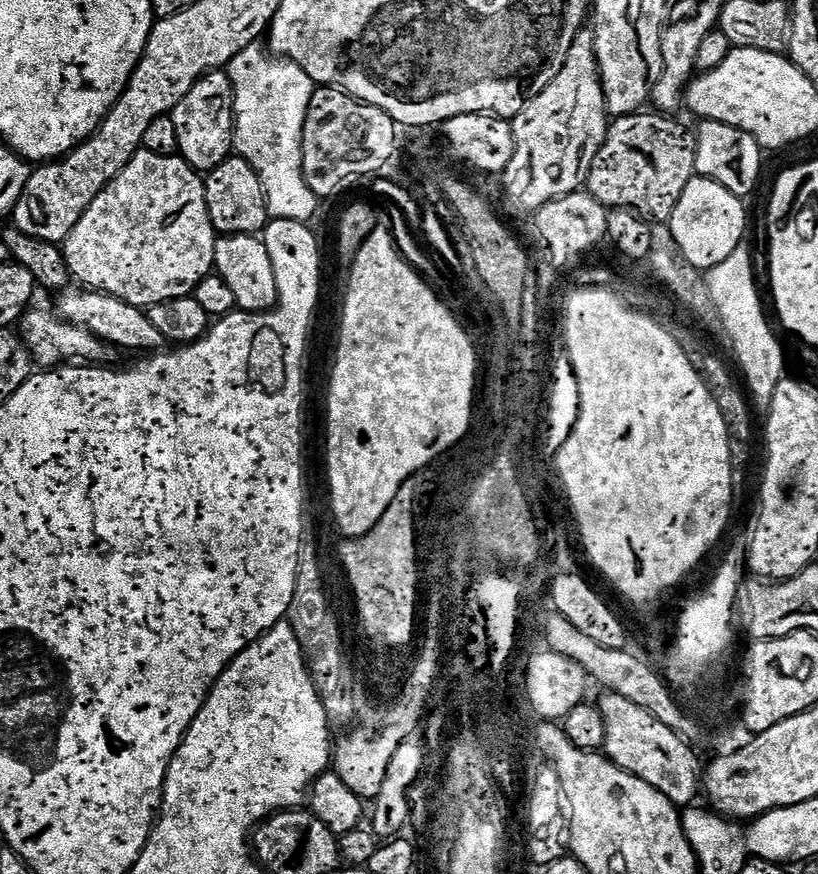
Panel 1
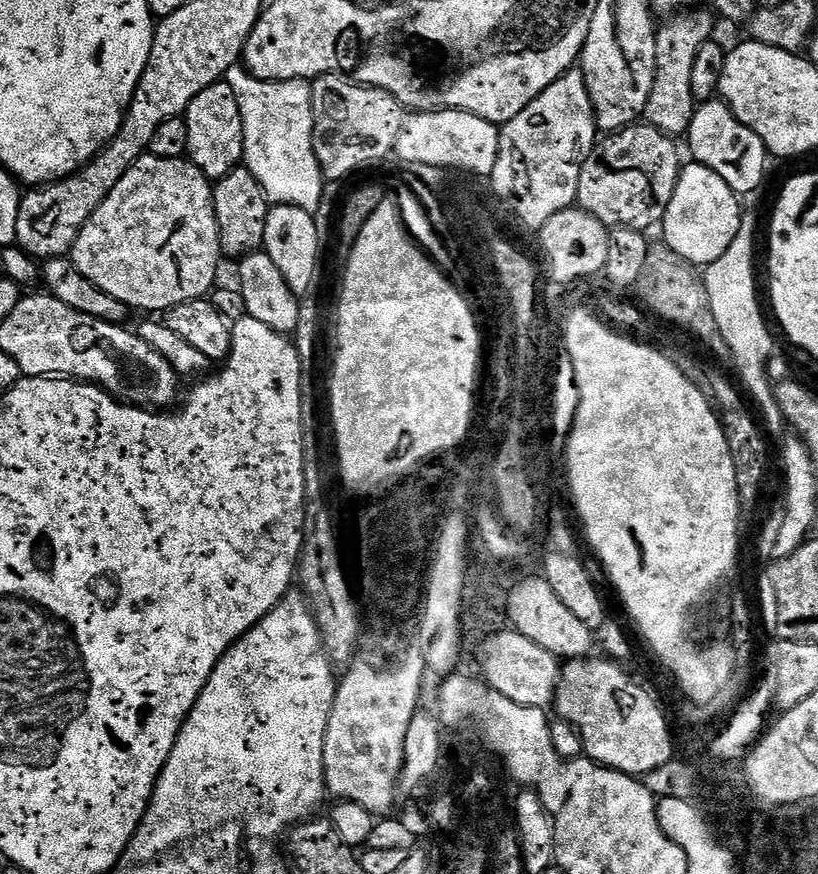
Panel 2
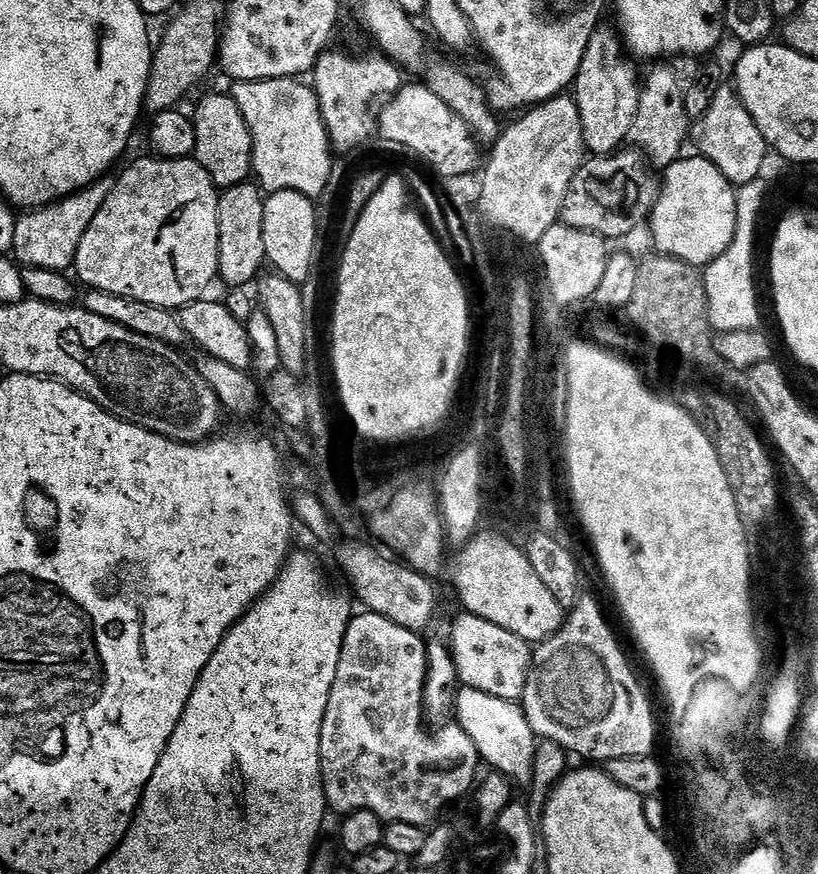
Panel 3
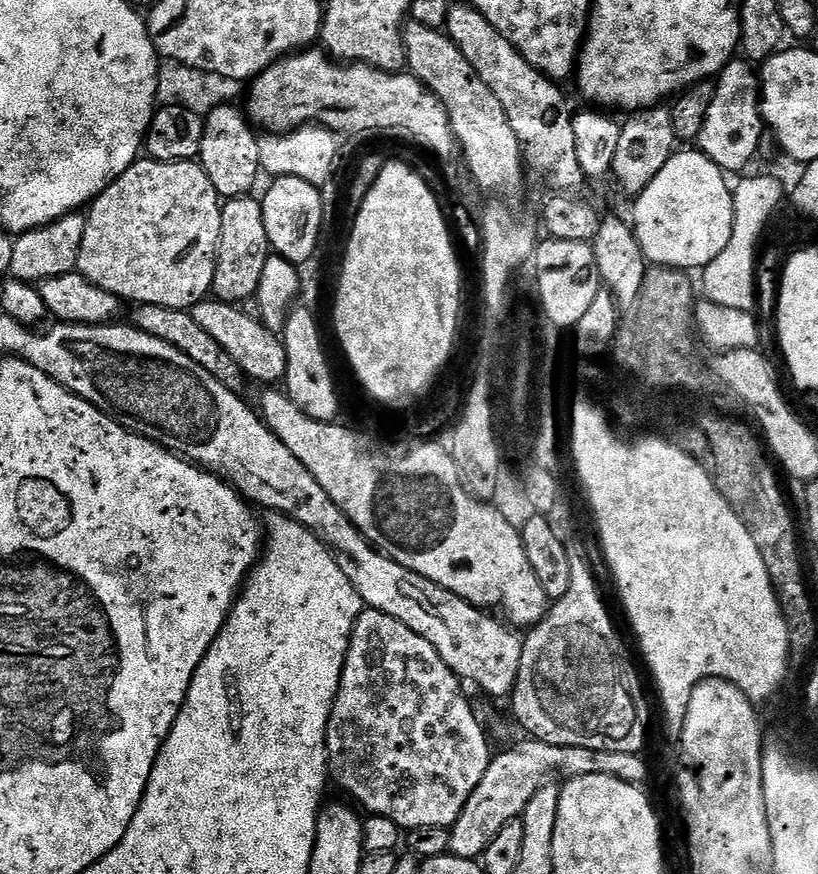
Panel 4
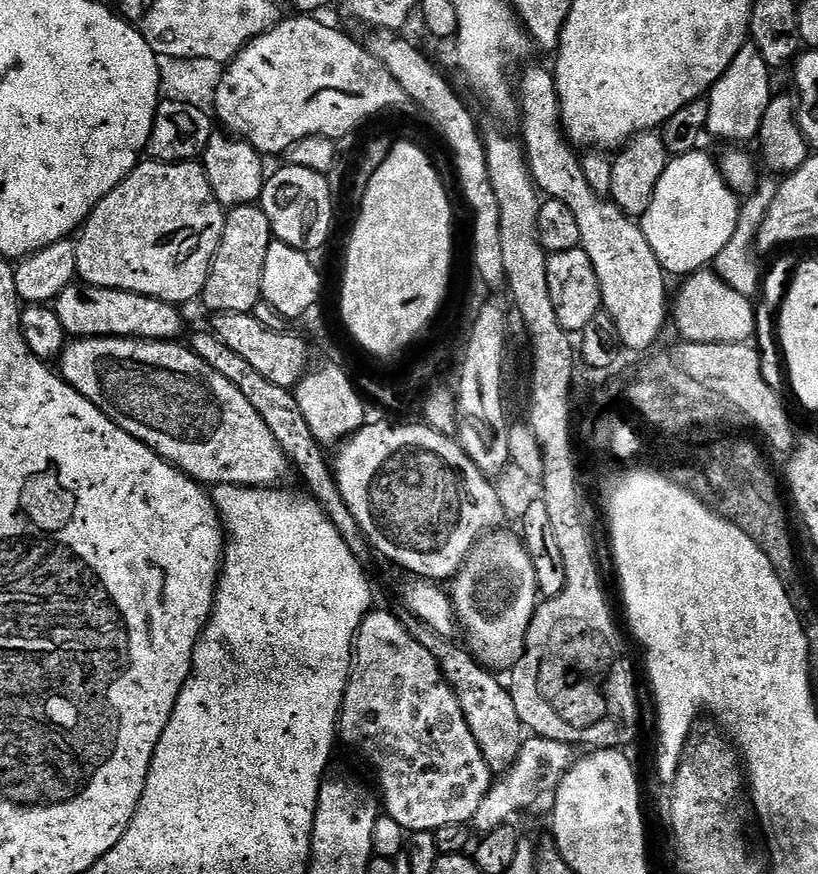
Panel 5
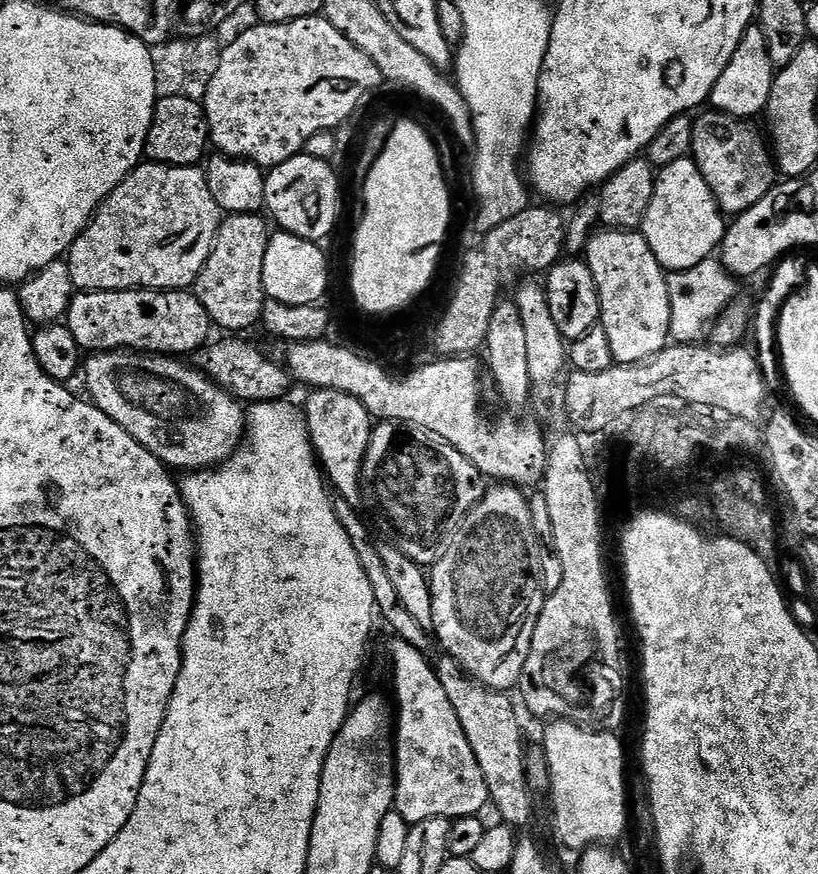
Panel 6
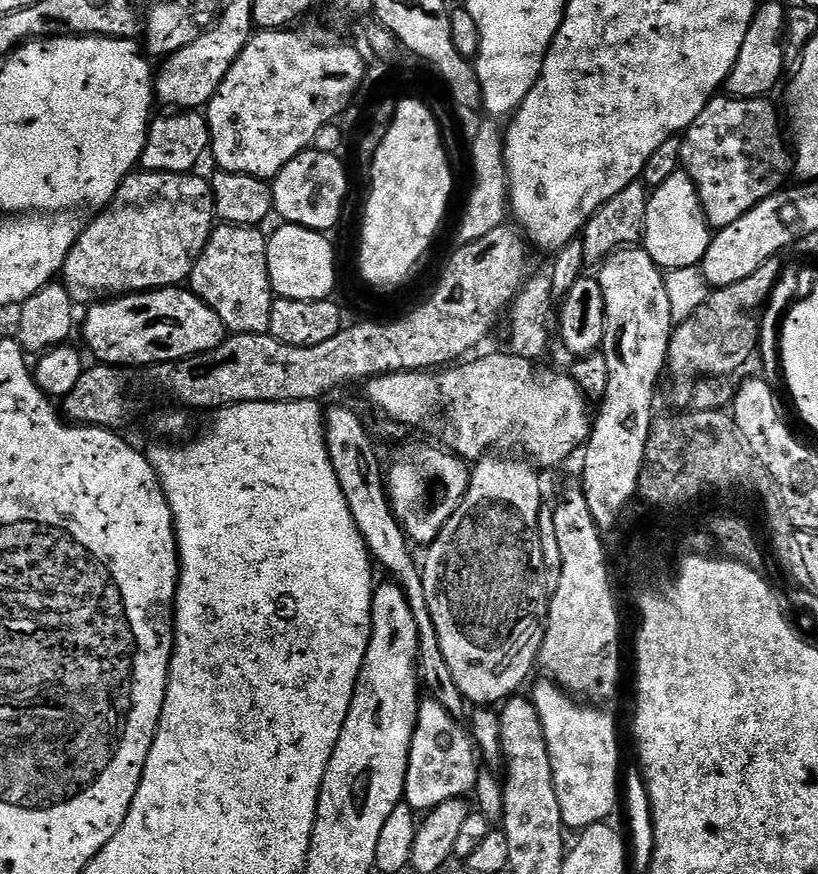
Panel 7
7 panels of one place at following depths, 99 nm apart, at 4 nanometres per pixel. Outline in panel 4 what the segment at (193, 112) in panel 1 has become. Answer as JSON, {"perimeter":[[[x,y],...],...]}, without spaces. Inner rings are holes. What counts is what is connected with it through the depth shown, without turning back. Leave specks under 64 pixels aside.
{"perimeter":[[[226,103],[204,116],[204,133],[198,157],[198,163],[206,170],[206,178],[214,182],[214,190],[225,201],[249,195],[256,179],[262,176],[260,136],[247,115],[235,106],[235,103]]]}

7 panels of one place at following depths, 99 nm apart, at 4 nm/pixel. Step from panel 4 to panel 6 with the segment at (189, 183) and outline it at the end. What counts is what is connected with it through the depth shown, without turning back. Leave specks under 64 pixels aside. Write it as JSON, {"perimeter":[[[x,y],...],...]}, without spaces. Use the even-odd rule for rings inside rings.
{"perimeter":[[[141,163],[101,202],[92,221],[66,253],[73,289],[81,292],[131,292],[133,290],[188,290],[210,258],[222,213],[204,177],[204,168],[179,168],[173,164]]]}

